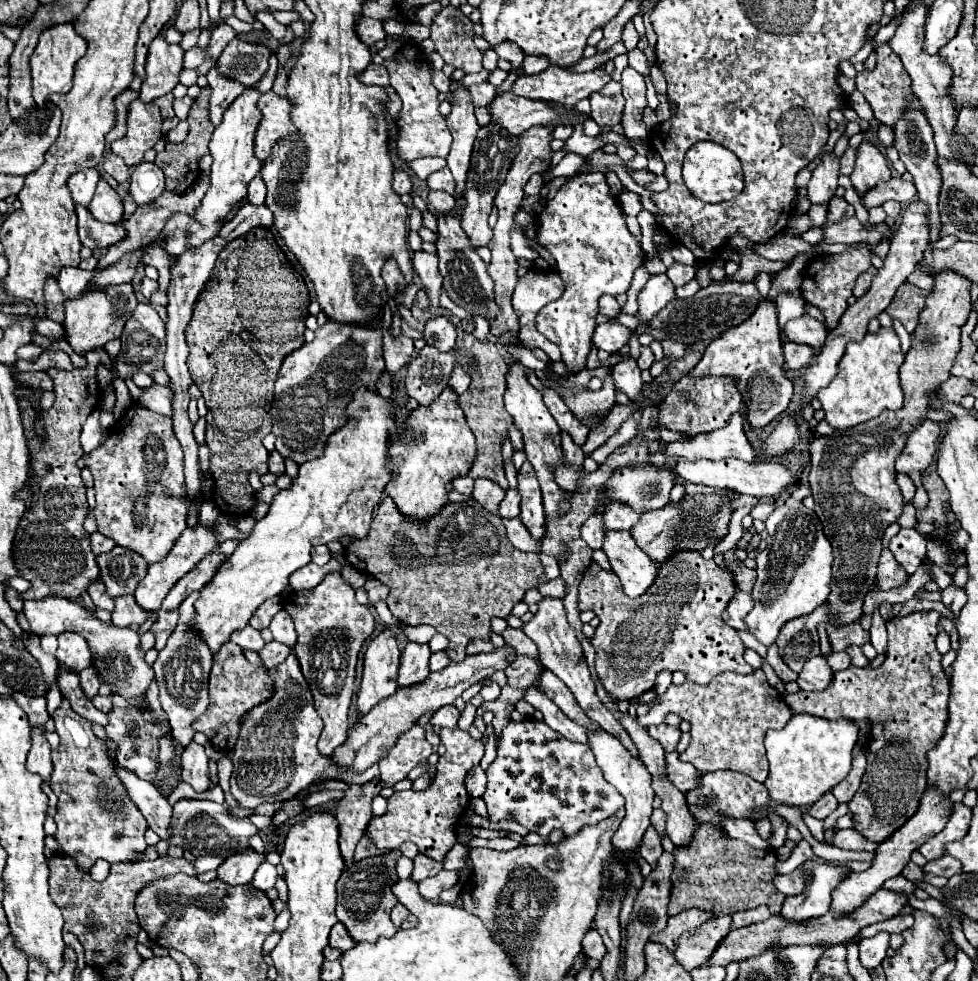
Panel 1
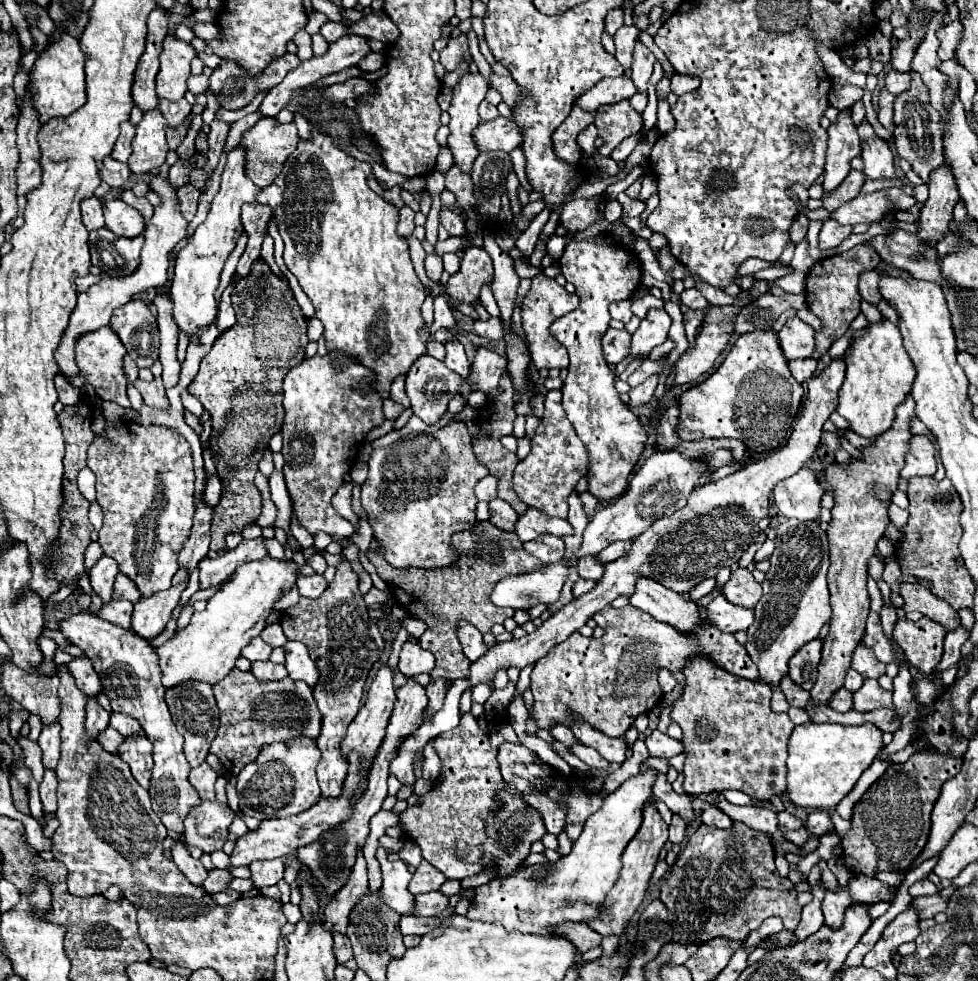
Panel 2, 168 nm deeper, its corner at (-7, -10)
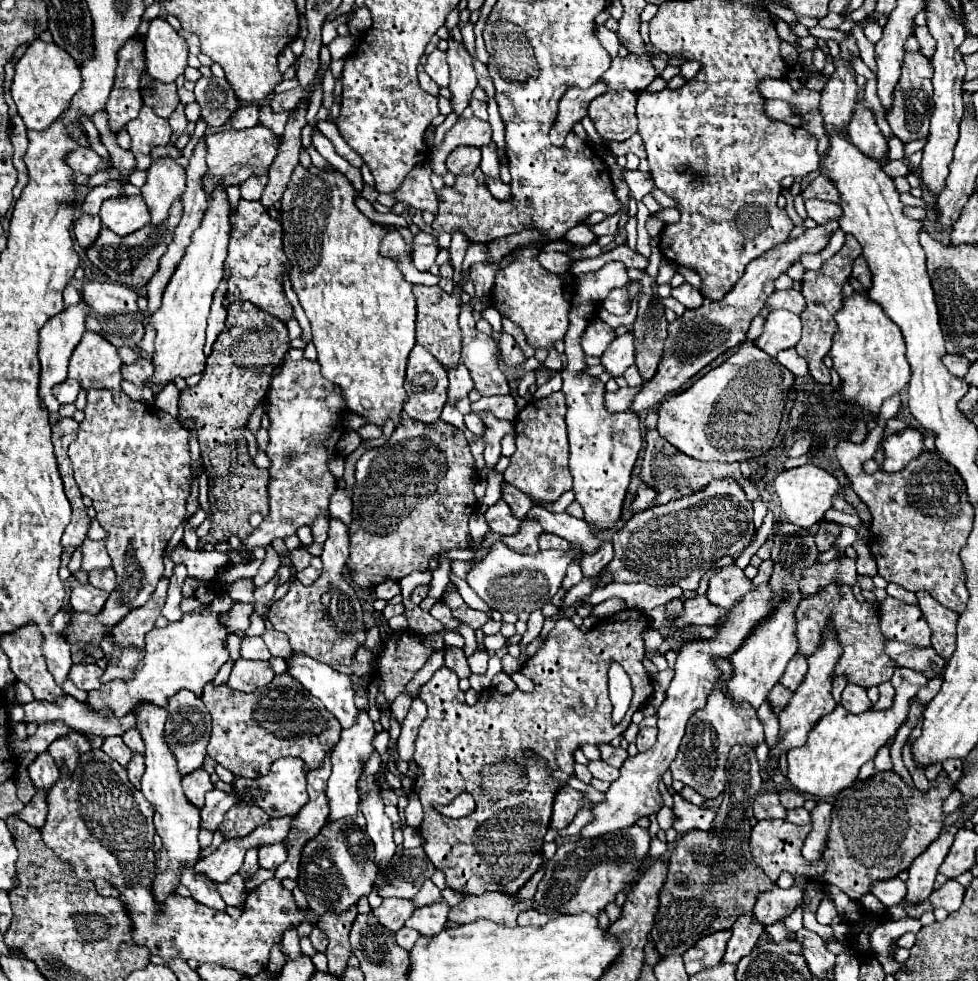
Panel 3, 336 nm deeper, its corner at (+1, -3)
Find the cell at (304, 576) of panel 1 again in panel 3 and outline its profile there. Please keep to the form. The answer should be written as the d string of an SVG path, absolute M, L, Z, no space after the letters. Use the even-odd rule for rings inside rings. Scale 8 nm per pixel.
M311 563L309 567L305 567L303 571L299 571L299 573L297 573L297 579L299 579L303 585L307 585L307 587L309 587L309 585L313 585L313 583L315 583L315 579L317 579L319 575L321 575L321 569L319 569L319 567L315 567L315 565Z

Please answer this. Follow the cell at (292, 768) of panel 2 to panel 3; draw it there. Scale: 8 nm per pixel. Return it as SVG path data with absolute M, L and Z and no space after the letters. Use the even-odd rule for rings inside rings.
M277 759L269 775L261 779L235 779L233 787L241 791L241 801L257 803L269 817L295 817L309 799L305 791L305 775L307 773L301 759Z

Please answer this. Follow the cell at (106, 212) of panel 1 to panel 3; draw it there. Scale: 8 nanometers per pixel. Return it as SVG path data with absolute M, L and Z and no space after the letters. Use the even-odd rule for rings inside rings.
M113 197L101 205L101 221L117 235L129 235L149 223L149 209L143 197Z

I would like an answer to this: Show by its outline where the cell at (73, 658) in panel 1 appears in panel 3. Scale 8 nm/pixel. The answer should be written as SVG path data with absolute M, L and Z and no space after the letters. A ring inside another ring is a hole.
M79 663L73 665L69 671L69 679L83 691L93 691L97 687L101 687L101 675L103 669L99 669L95 663Z

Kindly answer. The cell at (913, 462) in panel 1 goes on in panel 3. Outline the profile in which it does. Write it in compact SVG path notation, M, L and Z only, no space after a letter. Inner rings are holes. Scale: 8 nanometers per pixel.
M911 427L897 431L893 435L887 435L883 439L881 447L883 447L881 469L887 473L901 471L901 467L905 467L905 463L915 459L915 455L919 455L925 449L923 435Z

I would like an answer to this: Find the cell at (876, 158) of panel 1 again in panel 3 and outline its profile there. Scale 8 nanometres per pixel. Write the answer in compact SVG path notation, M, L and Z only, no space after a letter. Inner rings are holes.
M861 101L855 103L853 109L853 117L847 125L847 133L851 137L851 141L869 157L873 159L881 159L887 153L887 141L881 135L877 123L875 123L875 115L869 107L865 107Z

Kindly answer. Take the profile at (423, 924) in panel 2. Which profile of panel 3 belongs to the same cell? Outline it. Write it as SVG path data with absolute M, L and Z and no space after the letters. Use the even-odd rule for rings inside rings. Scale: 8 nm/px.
M433 903L427 907L419 907L405 921L405 925L411 929L417 929L421 935L437 935L445 929L447 913L449 913L447 903Z

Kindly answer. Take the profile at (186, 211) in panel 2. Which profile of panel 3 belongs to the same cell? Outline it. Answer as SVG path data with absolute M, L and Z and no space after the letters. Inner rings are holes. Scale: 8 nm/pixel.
M177 199L171 205L169 217L163 225L157 225L157 227L147 225L145 229L135 231L135 233L125 235L125 237L113 235L113 231L103 229L101 235L97 237L97 243L93 243L93 247L85 253L91 259L91 263L99 271L103 271L111 281L123 283L131 289L143 289L151 281L151 277L159 271L159 259L167 251L167 245L173 241L173 233L175 233L175 227L179 225L179 221L181 221L181 201Z

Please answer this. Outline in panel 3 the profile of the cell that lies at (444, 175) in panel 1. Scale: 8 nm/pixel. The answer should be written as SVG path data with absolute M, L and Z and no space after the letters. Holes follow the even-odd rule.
M457 147L447 157L447 169L453 175L469 175L481 163L481 149L477 147Z

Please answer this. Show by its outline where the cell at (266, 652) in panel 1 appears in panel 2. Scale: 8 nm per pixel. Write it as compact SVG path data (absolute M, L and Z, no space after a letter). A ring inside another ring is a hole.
M271 660L265 662L253 662L251 672L261 678L261 680L281 680L287 676L287 668L285 664L273 664Z

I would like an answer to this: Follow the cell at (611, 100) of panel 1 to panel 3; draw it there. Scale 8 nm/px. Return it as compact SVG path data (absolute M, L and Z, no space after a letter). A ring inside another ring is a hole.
M607 91L593 99L589 105L589 117L603 141L627 141L637 133L635 115L637 93L631 91Z

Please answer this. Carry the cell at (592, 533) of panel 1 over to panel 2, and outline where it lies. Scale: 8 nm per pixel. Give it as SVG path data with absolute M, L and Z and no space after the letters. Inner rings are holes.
M583 556L577 564L579 568L579 576L581 578L591 578L591 580L599 580L605 572L605 564L597 560L597 556Z

